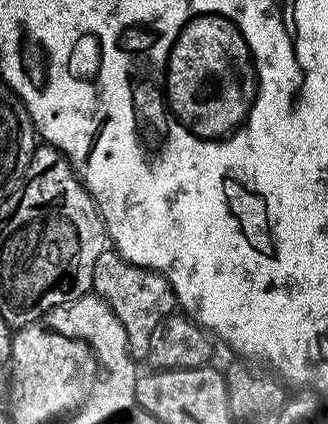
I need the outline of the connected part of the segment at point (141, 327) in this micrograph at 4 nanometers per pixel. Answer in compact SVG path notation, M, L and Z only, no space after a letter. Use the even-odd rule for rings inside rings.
M108 248L93 260L93 280L91 290L113 308L117 320L121 320L121 328L125 328L125 340L131 353L131 357L136 360L146 359L149 352L149 339L153 336L153 331L157 329L157 324L165 320L176 309L175 293L156 270L141 268L129 260L125 260L115 249Z

